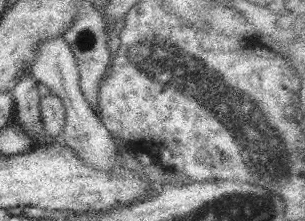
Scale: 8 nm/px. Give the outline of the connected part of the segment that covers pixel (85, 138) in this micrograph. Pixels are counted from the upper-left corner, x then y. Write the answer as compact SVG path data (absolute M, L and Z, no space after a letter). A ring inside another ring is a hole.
M62 35L56 38L46 38L40 42L36 56L29 66L32 78L40 84L44 84L50 90L50 95L57 96L64 106L64 127L60 136L53 140L59 147L60 145L73 153L73 156L86 165L89 165L96 171L114 169L117 162L118 151L115 146L115 140L107 133L101 120L90 109L90 105L85 101L83 94L80 92L78 84L78 66L76 58L68 44L64 42Z

